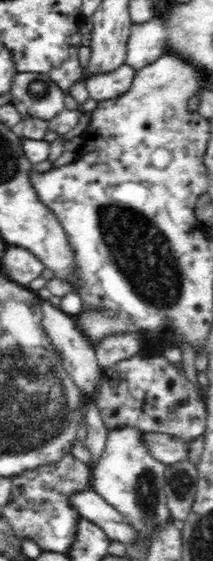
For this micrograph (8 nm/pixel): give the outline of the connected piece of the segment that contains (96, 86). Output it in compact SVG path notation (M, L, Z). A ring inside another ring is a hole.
M124 63L114 72L102 72L102 74L94 74L90 78L86 77L84 81L89 98L98 102L100 99L114 98L115 95L123 94L130 87L134 74L135 68Z

